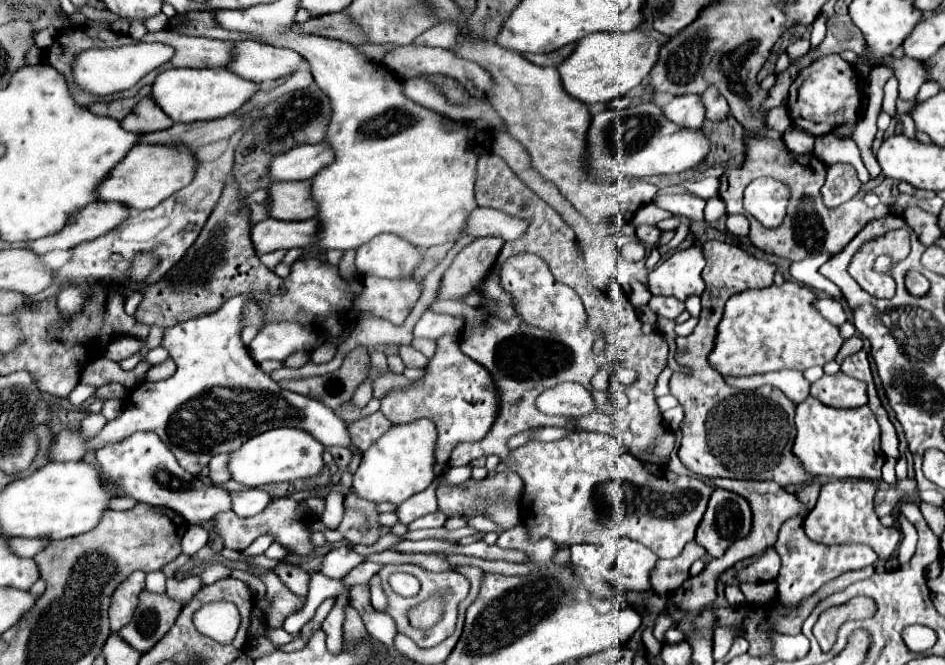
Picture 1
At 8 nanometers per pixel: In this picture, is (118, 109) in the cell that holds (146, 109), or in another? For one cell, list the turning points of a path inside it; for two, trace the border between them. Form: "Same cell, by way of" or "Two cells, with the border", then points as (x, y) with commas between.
Two cells, with the border (121, 122), (125, 118), (127, 118), (127, 116), (136, 108), (136, 105), (143, 98), (151, 96)

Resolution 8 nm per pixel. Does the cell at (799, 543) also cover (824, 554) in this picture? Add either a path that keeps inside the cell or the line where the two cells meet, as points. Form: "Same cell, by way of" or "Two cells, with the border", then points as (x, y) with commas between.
Same cell, by way of (811, 549)

